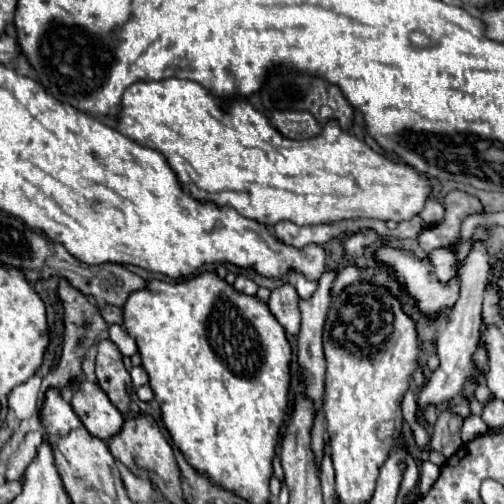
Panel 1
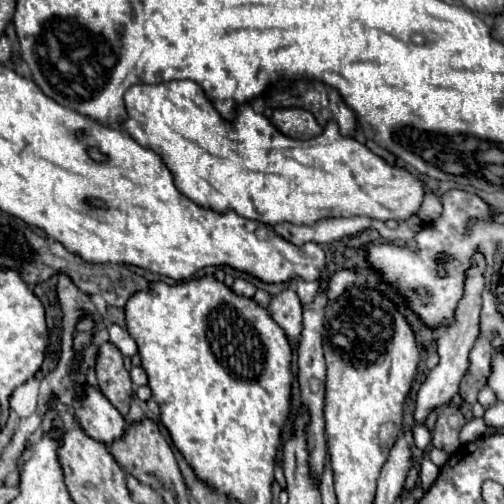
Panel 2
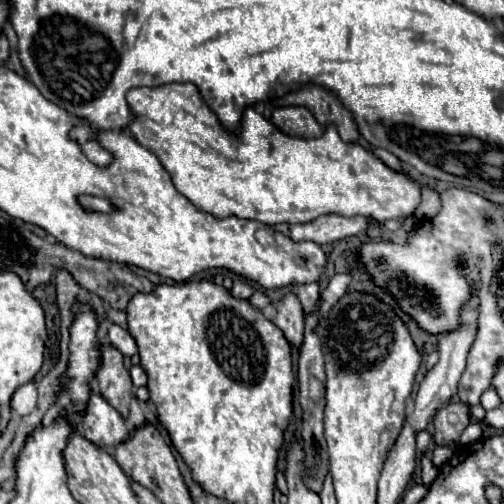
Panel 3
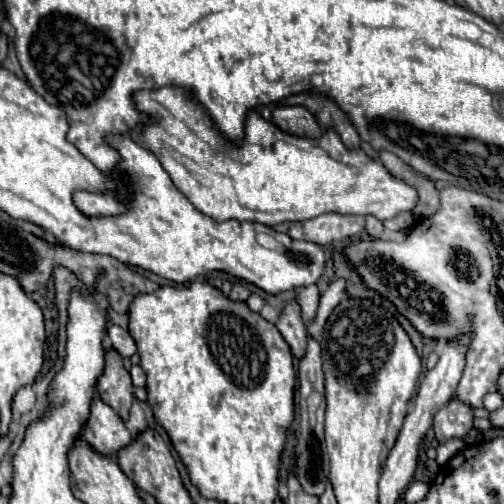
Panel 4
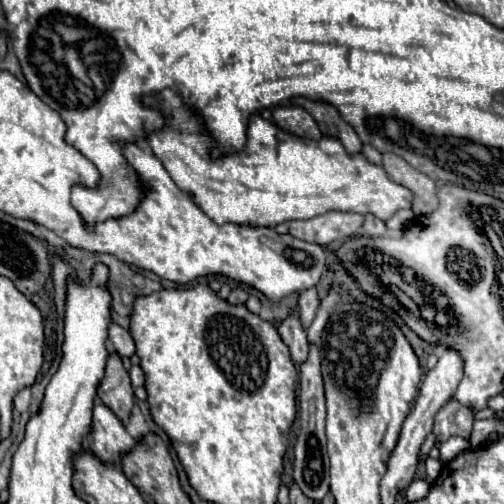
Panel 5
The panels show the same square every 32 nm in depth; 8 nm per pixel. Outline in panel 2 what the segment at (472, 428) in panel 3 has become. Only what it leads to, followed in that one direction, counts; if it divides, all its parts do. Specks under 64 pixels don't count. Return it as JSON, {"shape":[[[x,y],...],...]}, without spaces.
{"shape":[[[472,418],[462,428],[459,438],[462,444],[468,444],[482,437],[487,430],[487,426],[482,418]]]}

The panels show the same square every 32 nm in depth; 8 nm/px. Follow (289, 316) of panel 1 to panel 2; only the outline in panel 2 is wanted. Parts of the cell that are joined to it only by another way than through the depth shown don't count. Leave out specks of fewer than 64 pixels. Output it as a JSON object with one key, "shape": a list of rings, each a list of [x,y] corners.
{"shape":[[[286,288],[280,294],[272,296],[268,308],[272,312],[272,318],[286,332],[286,336],[298,340],[300,338],[300,328],[302,328],[302,312],[300,312],[298,294],[292,288]]]}

